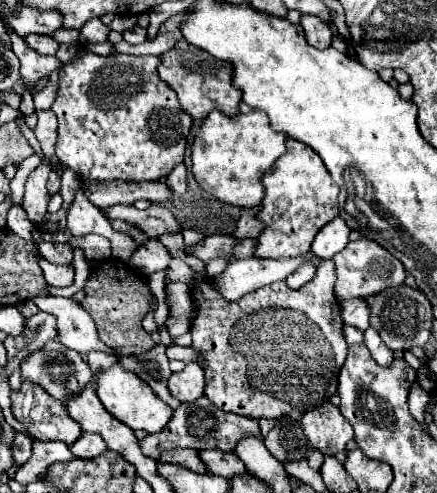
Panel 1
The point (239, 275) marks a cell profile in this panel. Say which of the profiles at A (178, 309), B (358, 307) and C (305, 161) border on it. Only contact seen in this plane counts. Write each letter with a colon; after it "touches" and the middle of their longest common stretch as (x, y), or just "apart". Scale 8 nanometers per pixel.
A: apart
B: apart
C: touches (280, 258)

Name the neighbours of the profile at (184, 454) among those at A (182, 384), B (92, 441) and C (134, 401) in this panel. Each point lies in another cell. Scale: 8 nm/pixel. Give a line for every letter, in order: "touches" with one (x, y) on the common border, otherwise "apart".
A: apart
B: apart
C: apart

